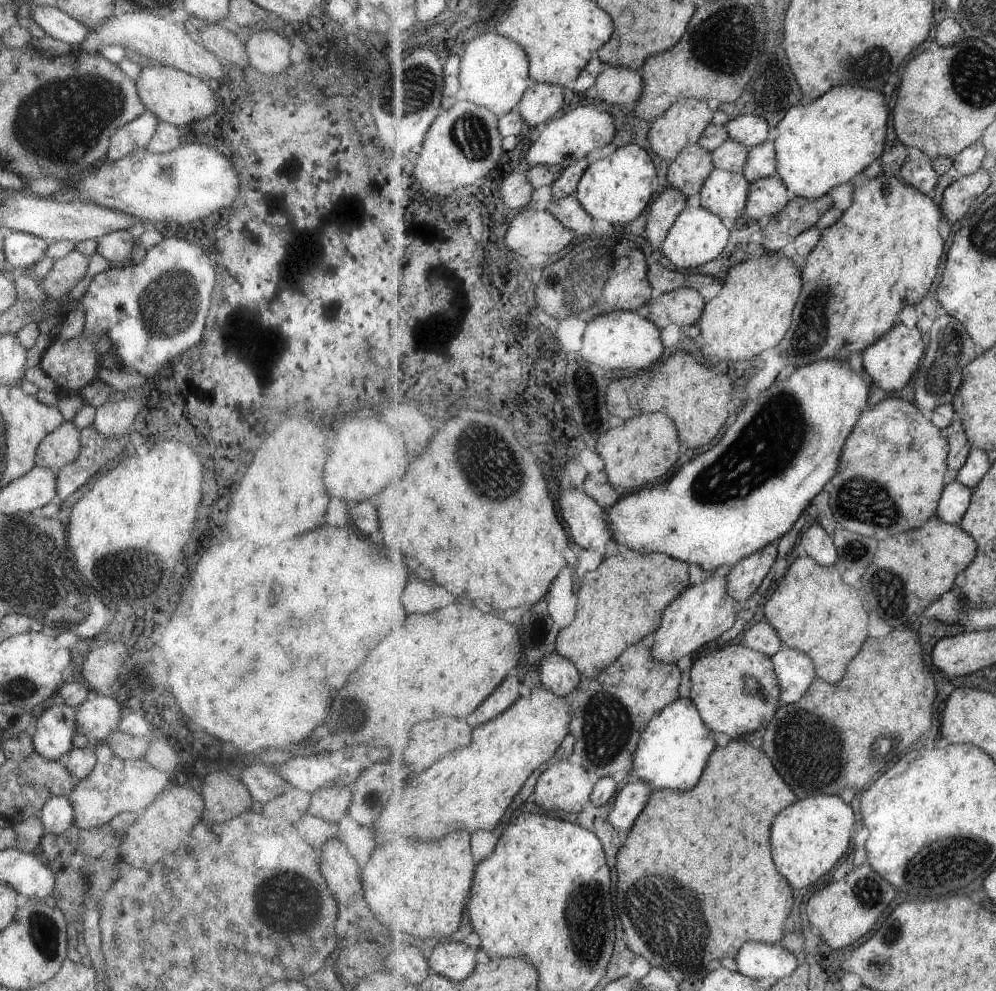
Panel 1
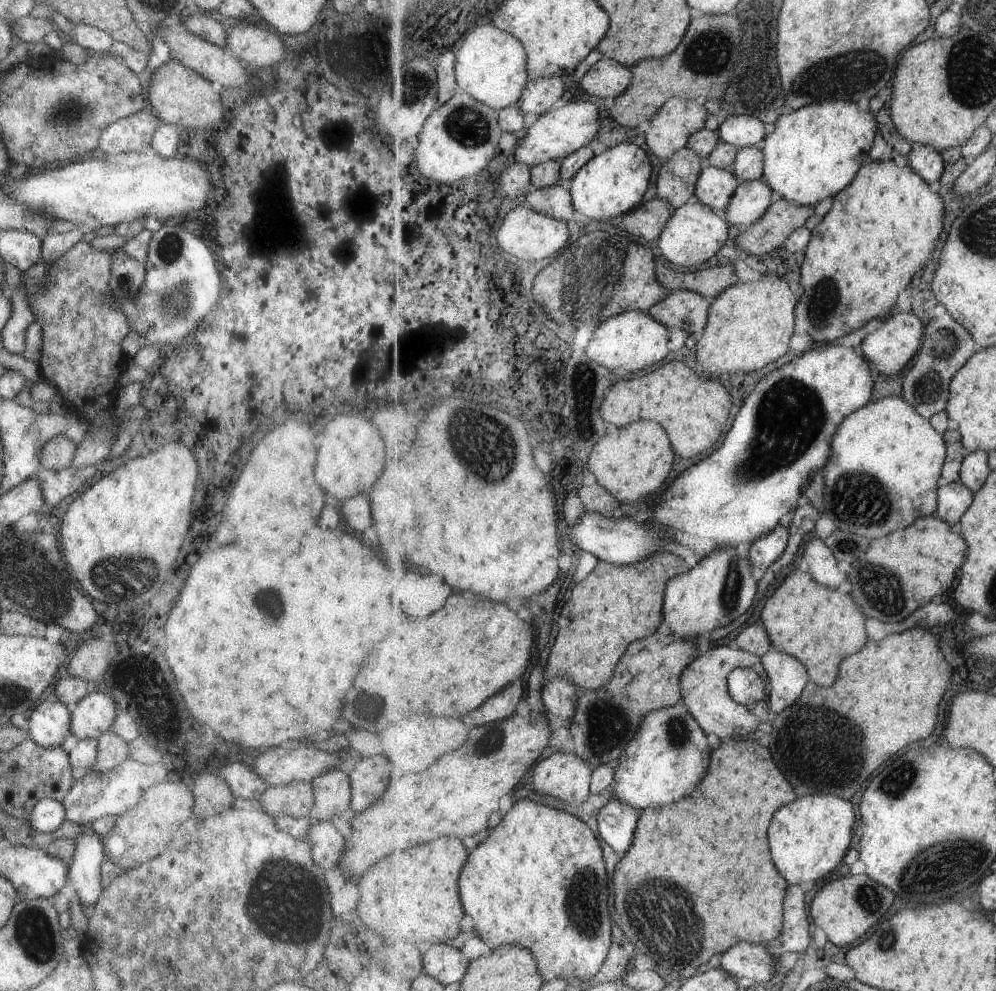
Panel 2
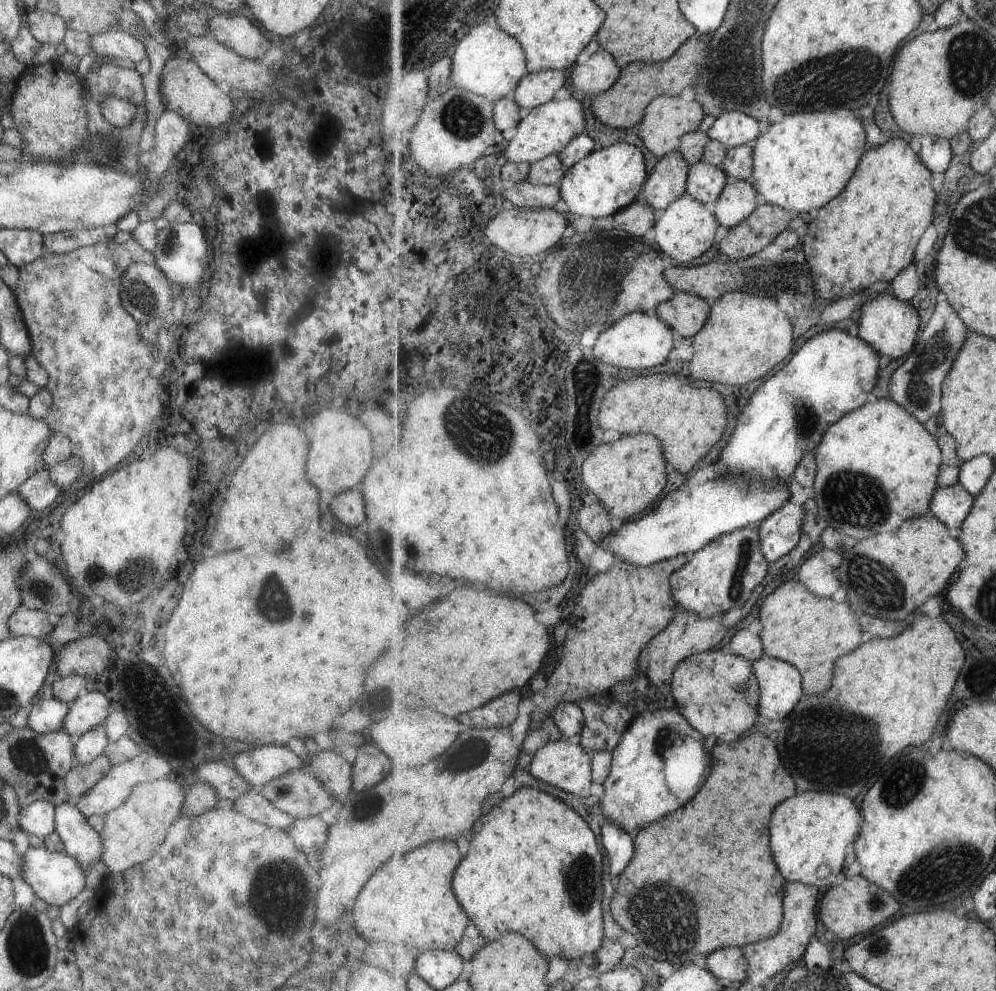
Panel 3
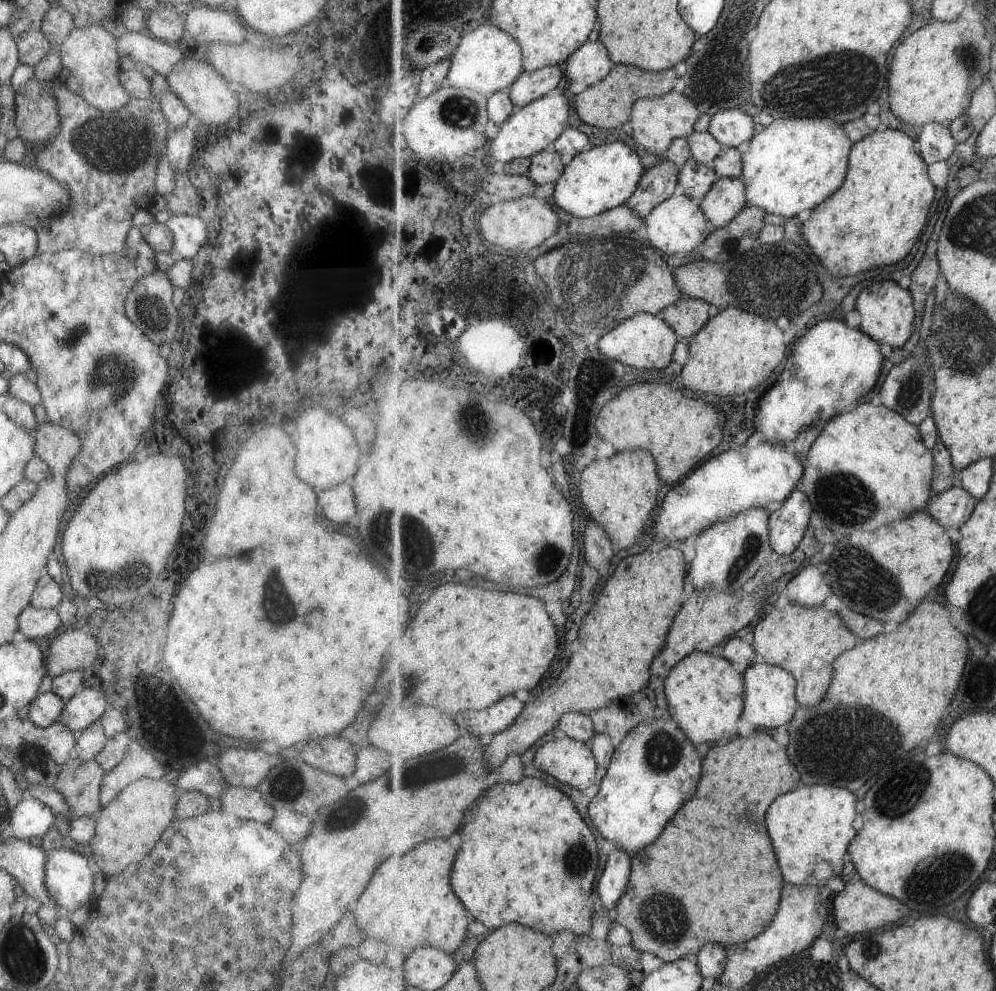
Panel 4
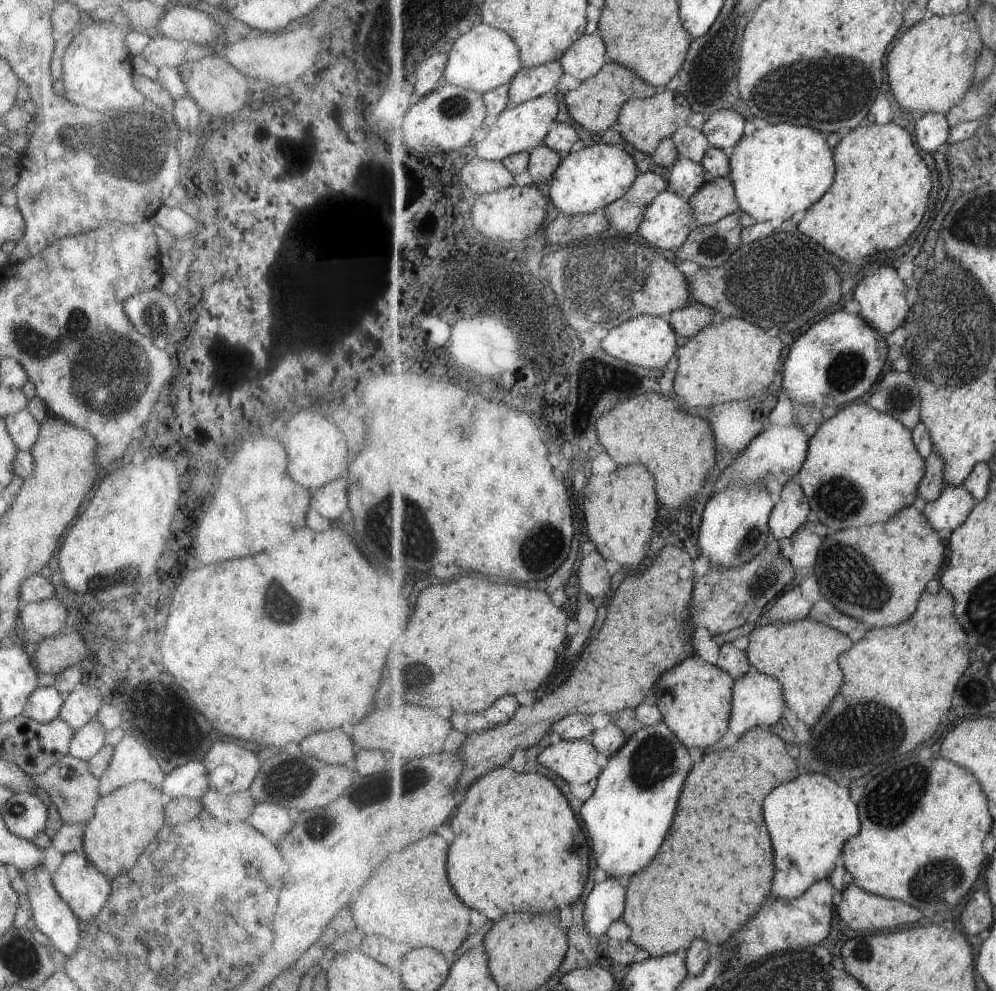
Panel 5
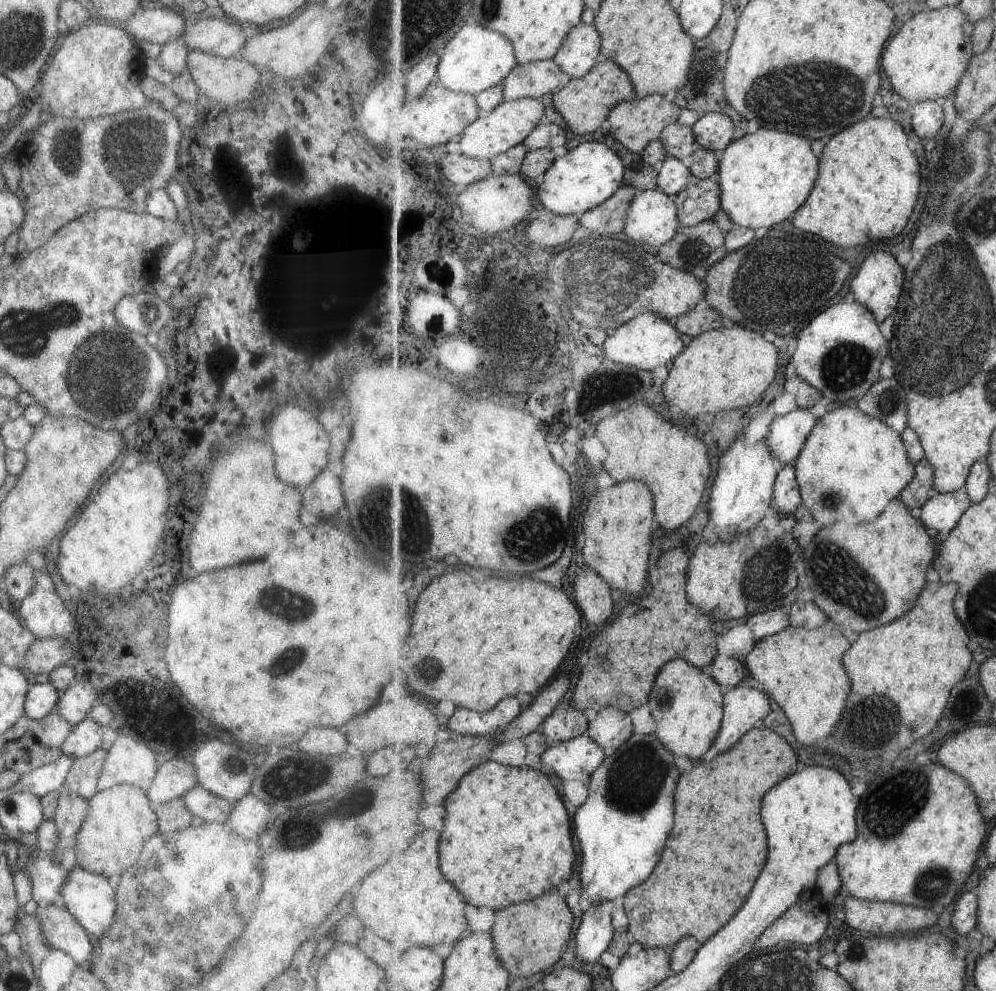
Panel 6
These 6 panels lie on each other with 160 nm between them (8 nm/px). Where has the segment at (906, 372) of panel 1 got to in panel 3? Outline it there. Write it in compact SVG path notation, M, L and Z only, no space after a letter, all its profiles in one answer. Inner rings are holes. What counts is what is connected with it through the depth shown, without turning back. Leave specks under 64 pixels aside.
M886 293L861 308L858 336L873 345L880 356L888 356L890 360L899 360L907 356L916 347L919 330L922 330L919 312L911 303L905 303L895 295L890 296Z

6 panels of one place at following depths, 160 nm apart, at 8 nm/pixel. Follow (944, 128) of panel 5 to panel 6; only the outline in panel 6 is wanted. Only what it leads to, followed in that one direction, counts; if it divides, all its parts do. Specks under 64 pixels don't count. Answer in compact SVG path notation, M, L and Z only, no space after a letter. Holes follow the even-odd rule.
M923 101L911 105L911 123L914 132L921 138L935 138L945 122L942 102Z

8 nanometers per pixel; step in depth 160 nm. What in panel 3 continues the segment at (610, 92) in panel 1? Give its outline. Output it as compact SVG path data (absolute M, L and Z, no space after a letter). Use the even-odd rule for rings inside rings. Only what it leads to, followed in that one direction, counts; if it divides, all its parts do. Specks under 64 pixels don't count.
M599 49L586 62L575 64L568 73L573 90L582 90L592 98L607 92L620 79L622 68L612 53Z

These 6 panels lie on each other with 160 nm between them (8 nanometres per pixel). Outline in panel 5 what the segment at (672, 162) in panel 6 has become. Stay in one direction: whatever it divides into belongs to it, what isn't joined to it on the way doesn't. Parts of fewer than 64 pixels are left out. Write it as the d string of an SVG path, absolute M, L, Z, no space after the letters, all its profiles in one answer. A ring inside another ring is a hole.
M681 156L670 173L668 190L688 200L709 180L702 164Z

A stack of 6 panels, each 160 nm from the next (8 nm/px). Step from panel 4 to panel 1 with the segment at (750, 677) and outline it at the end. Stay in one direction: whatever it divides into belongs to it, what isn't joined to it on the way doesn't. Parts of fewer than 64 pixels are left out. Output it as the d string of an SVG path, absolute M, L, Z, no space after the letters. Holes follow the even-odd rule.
M786 647L772 657L781 684L781 703L793 705L812 688L818 678L813 660L801 650Z

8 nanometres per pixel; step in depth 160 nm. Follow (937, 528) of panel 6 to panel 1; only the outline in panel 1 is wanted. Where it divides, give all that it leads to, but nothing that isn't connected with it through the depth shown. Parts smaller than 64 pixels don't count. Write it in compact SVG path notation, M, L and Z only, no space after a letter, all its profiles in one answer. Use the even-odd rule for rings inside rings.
M953 481L942 493L937 516L941 521L949 524L960 524L972 504L974 490Z

